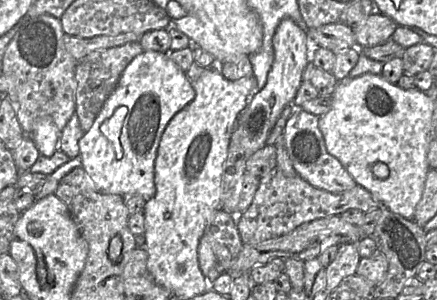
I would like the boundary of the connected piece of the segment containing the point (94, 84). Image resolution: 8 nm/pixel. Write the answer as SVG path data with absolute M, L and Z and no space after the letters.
M128 42L120 46L93 51L77 62L75 114L84 132L87 132L93 125L105 101L116 88L126 66L143 51L139 42Z

